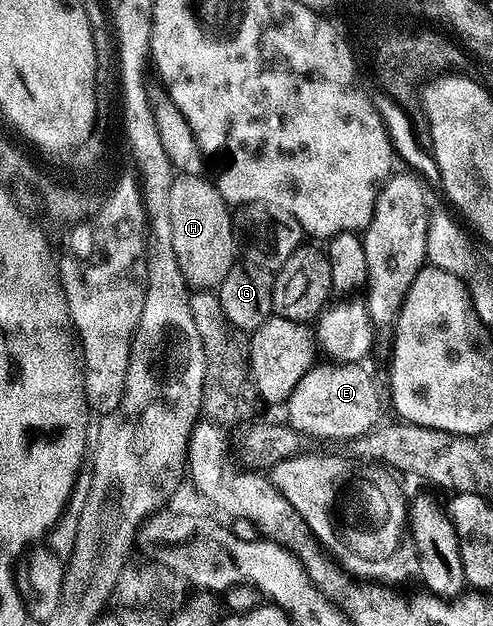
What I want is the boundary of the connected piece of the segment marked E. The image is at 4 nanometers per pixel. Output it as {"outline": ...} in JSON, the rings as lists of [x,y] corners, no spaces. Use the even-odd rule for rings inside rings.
{"outline":[[[357,362],[318,363],[310,368],[289,394],[287,409],[289,427],[300,432],[302,437],[318,436],[321,440],[346,440],[372,432],[378,423],[377,390],[369,372]]]}

